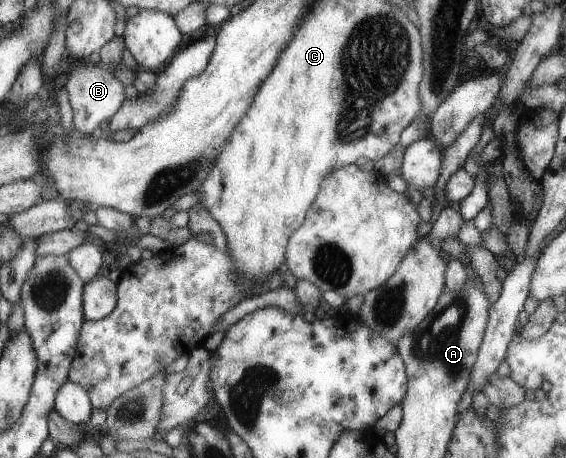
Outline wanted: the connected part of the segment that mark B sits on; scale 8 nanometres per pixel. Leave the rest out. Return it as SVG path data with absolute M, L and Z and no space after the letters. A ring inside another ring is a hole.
M78 61L75 64L71 62L71 69L67 75L66 90L69 93L69 101L73 109L73 126L78 133L92 137L94 129L106 119L111 121L124 105L126 85L114 77L112 70L102 65L91 66L88 61L87 63Z

